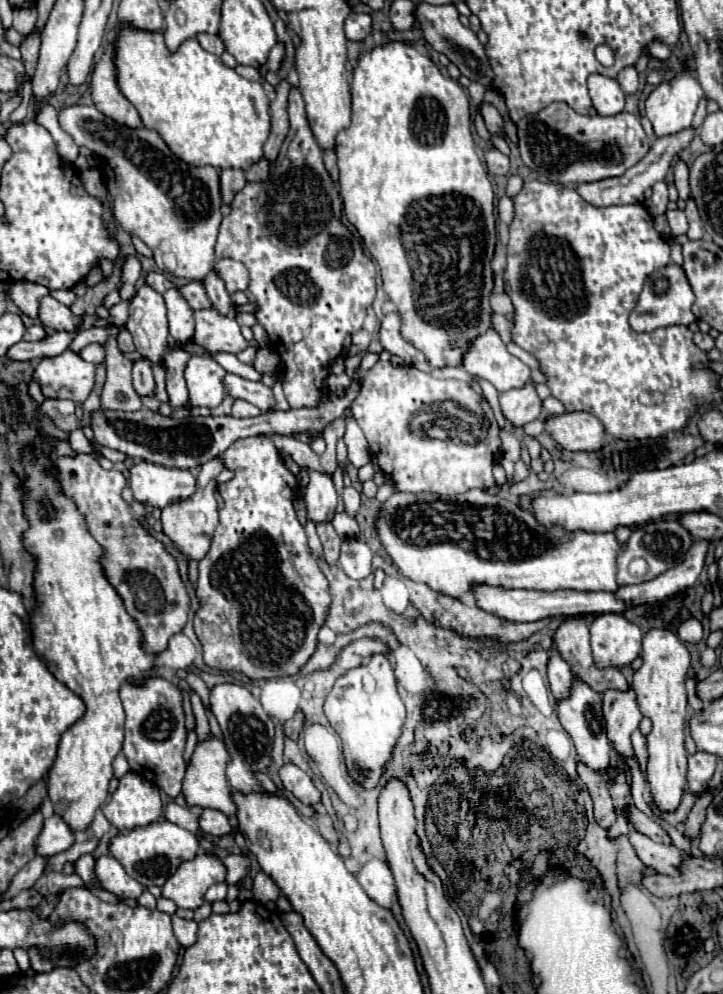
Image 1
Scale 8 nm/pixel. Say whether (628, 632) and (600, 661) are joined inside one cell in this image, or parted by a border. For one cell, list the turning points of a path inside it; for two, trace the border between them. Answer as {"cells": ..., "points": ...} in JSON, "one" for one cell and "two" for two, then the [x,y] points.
{"cells":"one","points":[[620,638]]}

